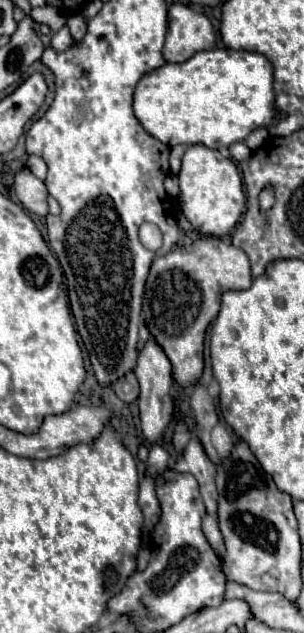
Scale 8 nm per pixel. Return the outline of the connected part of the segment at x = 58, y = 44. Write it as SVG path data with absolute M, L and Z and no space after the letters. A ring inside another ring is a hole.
M62 26L58 32L54 32L54 36L52 36L52 48L54 50L62 52L62 50L68 50L72 44L74 44L72 34L70 34L70 30L66 26Z

